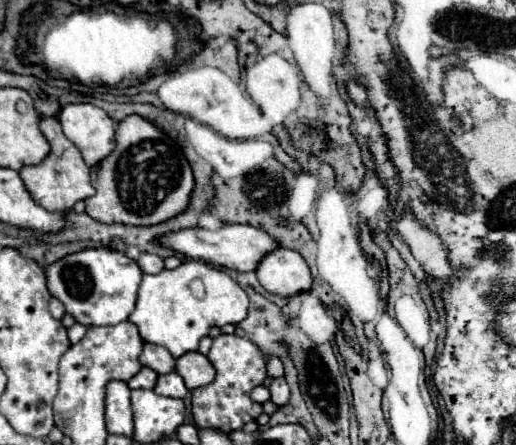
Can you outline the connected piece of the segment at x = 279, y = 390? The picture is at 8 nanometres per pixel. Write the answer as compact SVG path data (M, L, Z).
M275 378L269 392L271 392L271 402L275 406L285 406L289 402L289 386L283 378Z

